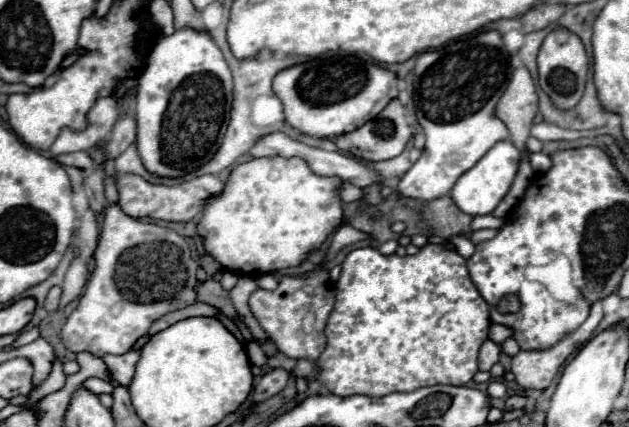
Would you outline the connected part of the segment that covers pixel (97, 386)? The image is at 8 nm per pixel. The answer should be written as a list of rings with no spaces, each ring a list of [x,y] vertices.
[[[91,377],[91,379],[87,379],[85,383],[83,383],[83,387],[87,387],[87,389],[91,389],[93,393],[111,393],[115,387],[111,385],[111,383],[107,383],[107,381],[103,381],[103,379],[97,379],[97,377]]]

